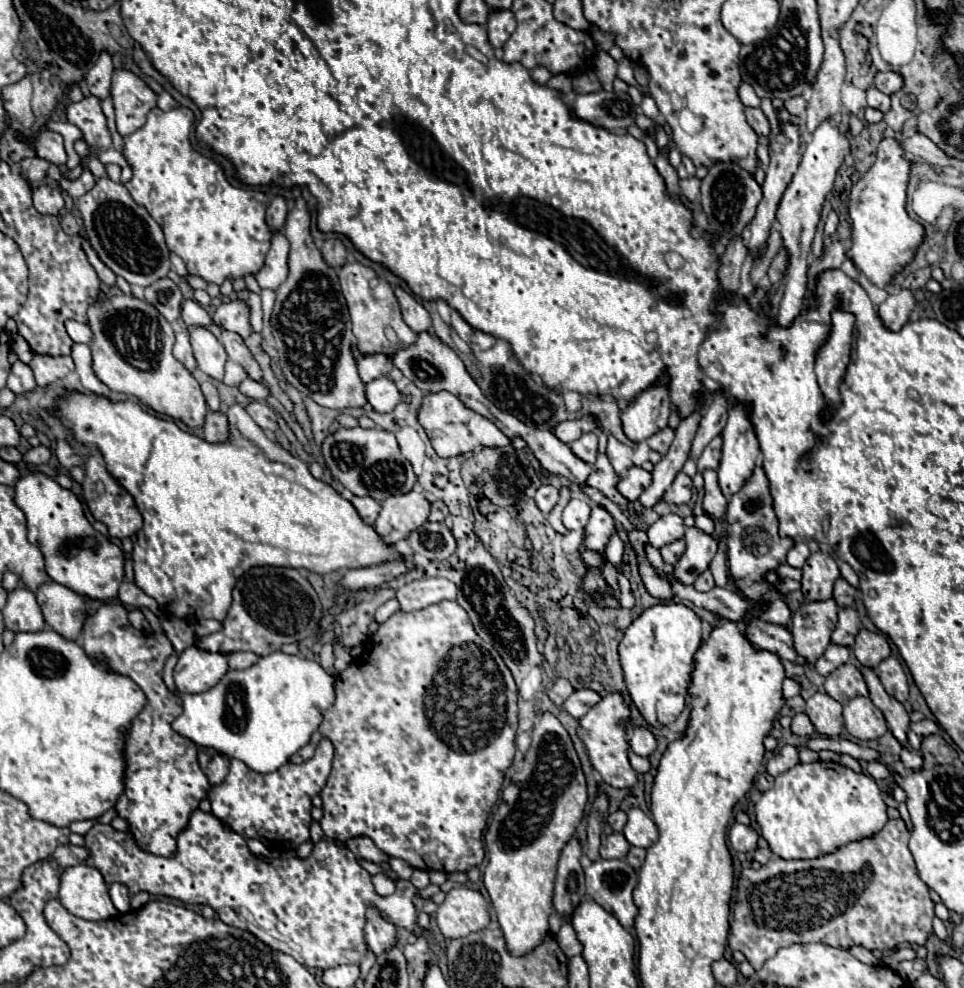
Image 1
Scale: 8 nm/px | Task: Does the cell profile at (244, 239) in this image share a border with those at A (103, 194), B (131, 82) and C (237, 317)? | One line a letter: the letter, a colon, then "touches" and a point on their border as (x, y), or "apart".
A: touches (150, 215)
B: touches (142, 124)
C: apart

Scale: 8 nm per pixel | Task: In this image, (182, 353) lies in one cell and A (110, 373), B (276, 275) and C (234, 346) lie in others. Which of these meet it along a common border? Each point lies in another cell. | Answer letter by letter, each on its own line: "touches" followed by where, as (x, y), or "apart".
A: touches (176, 357)
B: apart
C: apart

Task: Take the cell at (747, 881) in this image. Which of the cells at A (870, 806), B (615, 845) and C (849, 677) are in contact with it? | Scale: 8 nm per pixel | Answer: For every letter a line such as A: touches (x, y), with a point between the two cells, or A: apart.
A: touches (835, 849)
B: apart
C: apart

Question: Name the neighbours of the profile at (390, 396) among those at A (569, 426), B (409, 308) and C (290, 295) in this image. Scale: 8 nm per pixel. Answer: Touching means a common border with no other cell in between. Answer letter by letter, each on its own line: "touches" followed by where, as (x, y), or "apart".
A: apart
B: apart
C: touches (365, 393)

